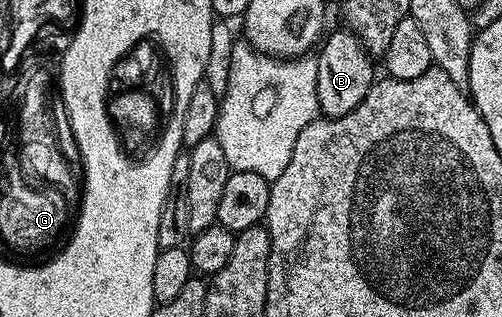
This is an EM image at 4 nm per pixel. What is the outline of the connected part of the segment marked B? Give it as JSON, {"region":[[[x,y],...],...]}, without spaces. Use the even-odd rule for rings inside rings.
{"region":[[[348,30],[340,31],[333,32],[330,36],[328,33],[320,41],[315,52],[317,62],[317,73],[315,74],[317,107],[322,117],[331,120],[355,110],[355,106],[359,106],[359,102],[363,102],[367,90],[375,83],[375,75],[373,76],[374,61],[359,42],[357,35]]]}

